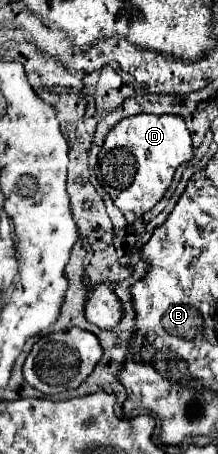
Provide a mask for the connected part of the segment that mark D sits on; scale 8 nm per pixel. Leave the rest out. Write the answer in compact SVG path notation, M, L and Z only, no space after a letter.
M137 114L121 120L105 138L99 156L97 180L111 196L113 204L123 212L127 224L151 210L169 188L179 164L193 158L189 130L181 116Z

